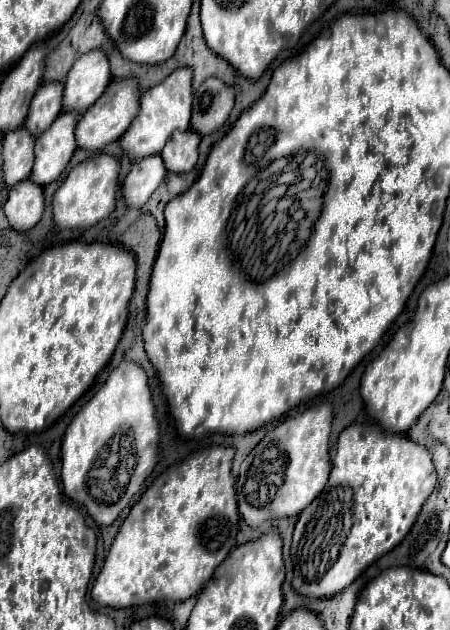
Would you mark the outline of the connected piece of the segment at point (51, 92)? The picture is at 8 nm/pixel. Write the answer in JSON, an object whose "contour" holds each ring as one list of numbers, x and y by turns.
{"contour":[[43,82,35,92,29,114,25,120,25,128,37,136,61,114,63,108,63,84,61,82]]}

